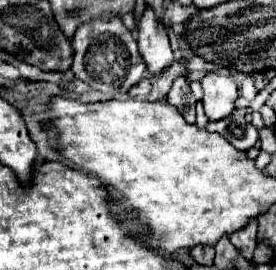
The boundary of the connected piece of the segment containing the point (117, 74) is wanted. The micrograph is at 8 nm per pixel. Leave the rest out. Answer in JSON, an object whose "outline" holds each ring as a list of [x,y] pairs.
{"outline":[[[113,16],[111,20],[95,18],[91,22],[85,22],[77,28],[73,36],[73,74],[75,78],[87,82],[93,90],[99,92],[113,92],[123,90],[127,92],[131,86],[135,86],[143,78],[143,58],[137,50],[137,42],[133,34],[125,28],[119,16]]]}

